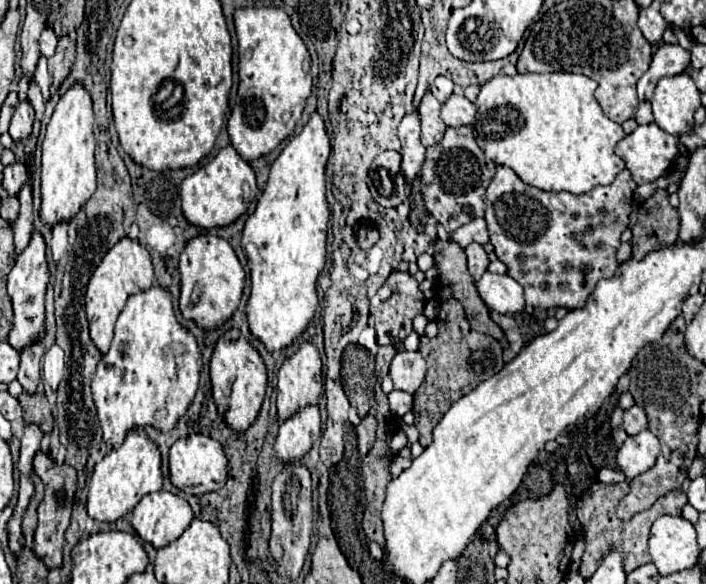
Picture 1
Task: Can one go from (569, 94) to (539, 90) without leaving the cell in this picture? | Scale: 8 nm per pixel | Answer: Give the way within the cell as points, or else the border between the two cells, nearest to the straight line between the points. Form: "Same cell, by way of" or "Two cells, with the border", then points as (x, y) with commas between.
Same cell, by way of (554, 96)

